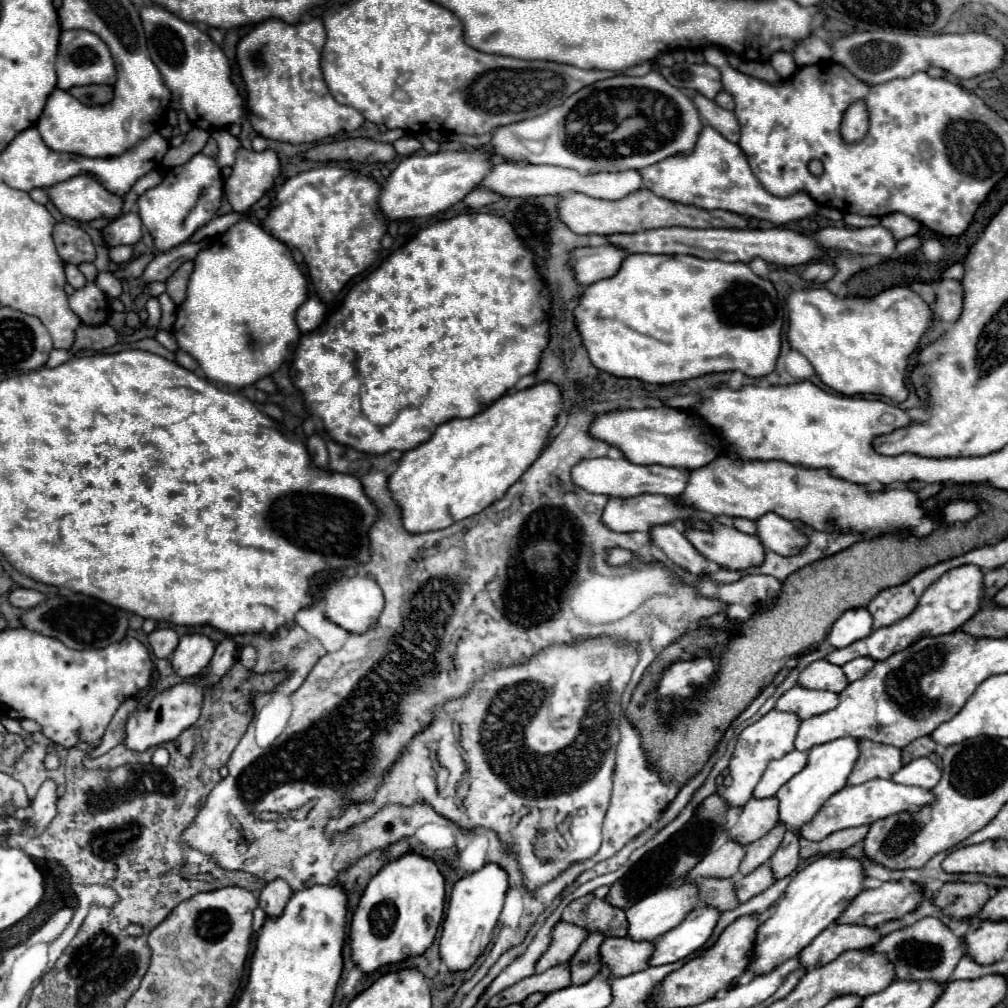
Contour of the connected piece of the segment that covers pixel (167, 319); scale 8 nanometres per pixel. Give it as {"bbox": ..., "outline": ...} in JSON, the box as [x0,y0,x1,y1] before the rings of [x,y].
{"bbox":[158,294,176,330],"outline":[[[160,294],[158,296],[160,306],[162,306],[162,320],[160,320],[160,328],[162,330],[172,330],[174,324],[174,314],[176,314],[176,304],[170,300],[168,294]]]}

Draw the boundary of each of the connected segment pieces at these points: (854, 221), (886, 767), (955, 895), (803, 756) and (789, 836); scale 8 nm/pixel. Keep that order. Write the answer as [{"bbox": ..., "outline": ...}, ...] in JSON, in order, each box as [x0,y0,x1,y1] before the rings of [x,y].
[{"bbox":[844,214,880,228],"outline":[[[846,214],[844,222],[852,228],[864,228],[864,226],[876,226],[880,224],[880,218],[876,216],[860,216],[860,214]]]},{"bbox":[846,740,902,786],"outline":[[[860,740],[860,756],[848,776],[846,786],[858,786],[874,778],[890,780],[902,768],[900,750],[894,746],[884,746],[868,740]]]},{"bbox":[932,884,990,920],"outline":[[[944,884],[932,898],[934,906],[942,908],[942,912],[954,920],[972,918],[984,902],[990,898],[990,888],[984,884]]]},{"bbox":[754,750,808,798],"outline":[[[792,750],[780,760],[772,760],[754,788],[754,798],[772,798],[780,786],[796,776],[808,764],[808,752]]]},{"bbox":[768,832,798,880],"outline":[[[786,832],[782,844],[778,846],[778,850],[772,854],[772,858],[768,860],[768,866],[772,868],[772,874],[776,880],[786,878],[788,874],[792,874],[798,866],[798,834],[794,832]]]}]

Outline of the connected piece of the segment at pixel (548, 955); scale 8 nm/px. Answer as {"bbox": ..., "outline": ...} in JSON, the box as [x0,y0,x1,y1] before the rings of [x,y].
{"bbox":[536,922,588,972],"outline":[[[558,922],[550,932],[548,950],[536,962],[536,972],[546,972],[552,966],[566,964],[574,956],[574,952],[578,950],[578,946],[582,944],[582,940],[586,936],[588,936],[588,932],[580,930],[580,926],[572,926],[568,922]]]}

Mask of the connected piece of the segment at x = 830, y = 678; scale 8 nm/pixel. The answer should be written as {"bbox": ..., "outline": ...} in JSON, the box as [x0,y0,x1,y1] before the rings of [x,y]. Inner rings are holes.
{"bbox":[798,660,848,692],"outline":[[[816,660],[800,672],[798,686],[810,688],[810,690],[842,692],[848,686],[848,682],[844,682],[844,672],[840,666],[832,666],[830,662]]]}

